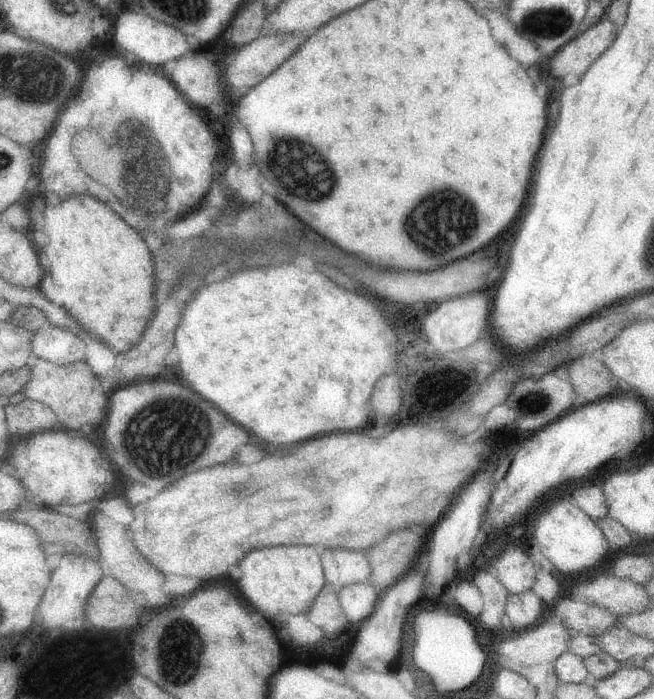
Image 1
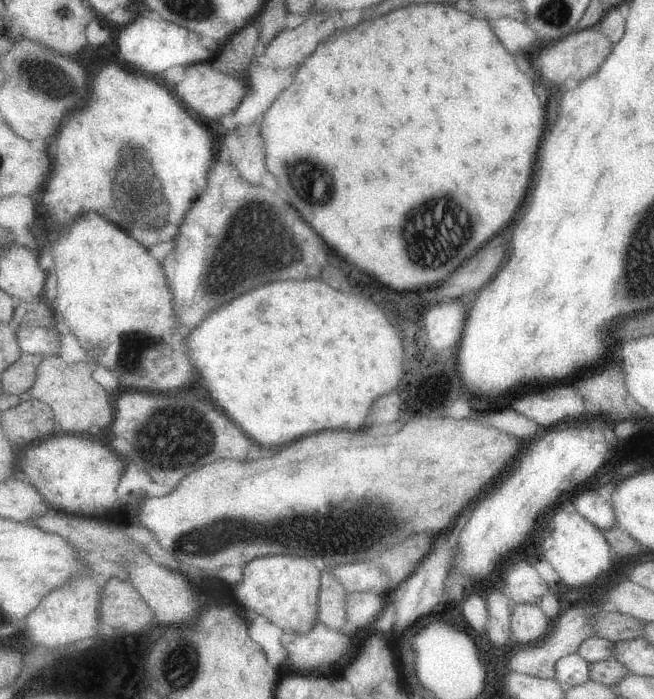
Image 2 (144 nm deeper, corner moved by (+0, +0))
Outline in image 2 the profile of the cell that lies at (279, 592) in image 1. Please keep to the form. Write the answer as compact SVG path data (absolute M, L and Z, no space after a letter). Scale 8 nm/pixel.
M267 556L245 566L245 580L237 586L237 598L253 616L263 616L287 632L311 632L319 622L321 606L321 570L307 558Z

